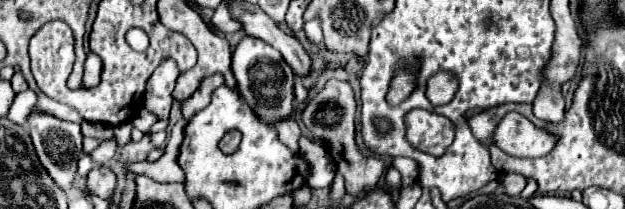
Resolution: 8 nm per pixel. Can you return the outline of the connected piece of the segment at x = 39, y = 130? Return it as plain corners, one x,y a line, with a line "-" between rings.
33,112
33,114
29,116
27,126
29,126
29,132
31,132
31,140
33,140
35,152
37,152
37,156
39,156
39,162
43,164
43,168
47,170
47,174
51,176
51,180
55,180
55,184
59,184
59,188
63,188
65,192
71,190
73,180
75,180
75,176
77,176
79,154
83,152
83,150
81,150
83,134
81,134
79,124
63,122
63,120
59,120
59,118

